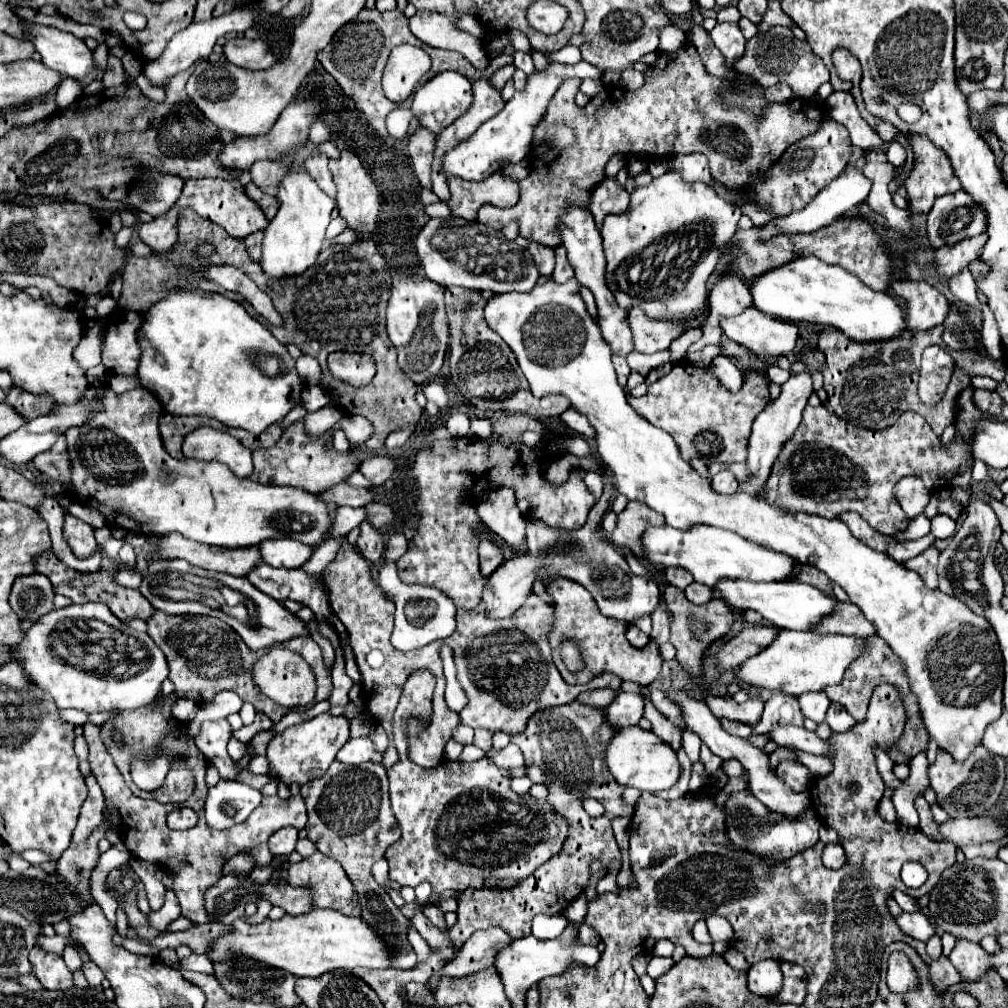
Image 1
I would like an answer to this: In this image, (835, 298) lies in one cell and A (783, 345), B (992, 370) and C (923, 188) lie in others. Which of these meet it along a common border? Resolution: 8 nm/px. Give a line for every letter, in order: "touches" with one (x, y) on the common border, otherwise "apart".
A: touches (773, 316)
B: touches (863, 340)
C: apart

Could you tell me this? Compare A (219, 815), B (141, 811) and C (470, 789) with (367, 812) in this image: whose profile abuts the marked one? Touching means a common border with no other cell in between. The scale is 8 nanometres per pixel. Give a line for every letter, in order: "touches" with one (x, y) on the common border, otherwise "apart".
A: apart
B: touches (305, 809)
C: touches (392, 814)

